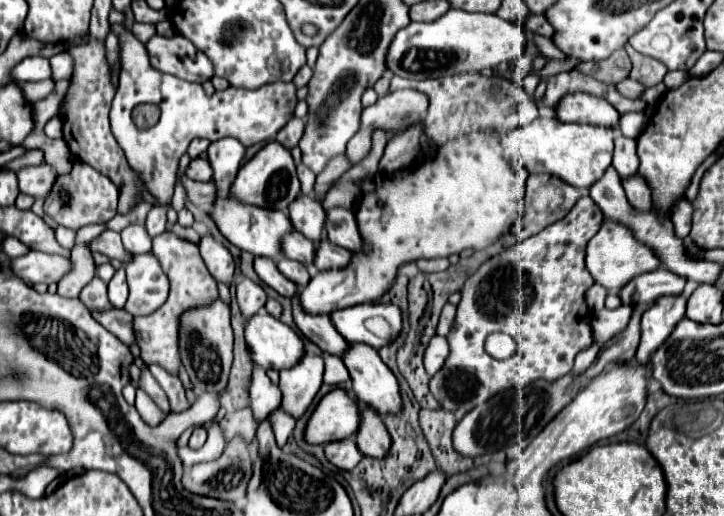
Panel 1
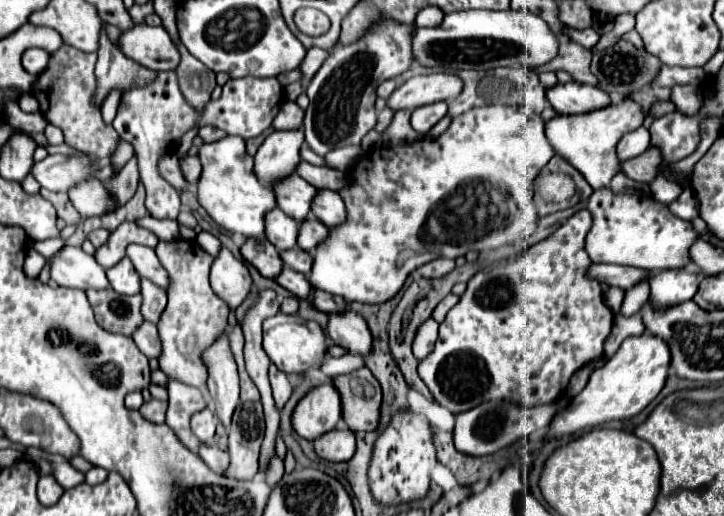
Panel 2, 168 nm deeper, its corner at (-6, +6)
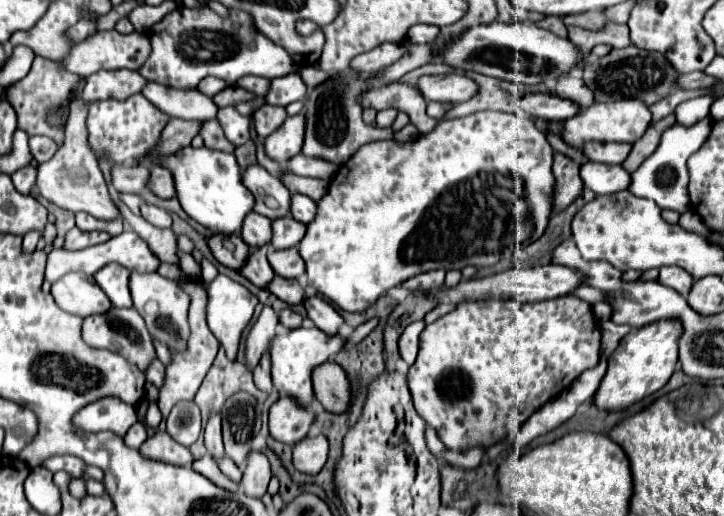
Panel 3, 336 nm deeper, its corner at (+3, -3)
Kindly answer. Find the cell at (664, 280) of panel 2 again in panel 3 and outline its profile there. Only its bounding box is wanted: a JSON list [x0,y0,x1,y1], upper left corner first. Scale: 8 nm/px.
[659,266,693,296]

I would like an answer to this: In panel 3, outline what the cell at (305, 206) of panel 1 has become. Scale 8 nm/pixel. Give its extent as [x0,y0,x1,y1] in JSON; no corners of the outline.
[243,164,291,220]

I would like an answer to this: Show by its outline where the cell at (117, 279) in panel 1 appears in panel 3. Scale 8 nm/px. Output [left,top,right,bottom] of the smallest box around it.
[95,264,133,308]

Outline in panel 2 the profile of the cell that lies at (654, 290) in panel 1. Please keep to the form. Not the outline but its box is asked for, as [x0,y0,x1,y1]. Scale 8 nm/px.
[590,265,652,291]

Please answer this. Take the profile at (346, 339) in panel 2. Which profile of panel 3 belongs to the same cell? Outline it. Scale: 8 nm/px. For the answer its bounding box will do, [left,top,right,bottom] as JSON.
[303,294,343,334]

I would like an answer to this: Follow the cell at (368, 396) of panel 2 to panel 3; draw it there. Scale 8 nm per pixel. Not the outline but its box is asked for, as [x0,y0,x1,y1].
[313,360,349,414]

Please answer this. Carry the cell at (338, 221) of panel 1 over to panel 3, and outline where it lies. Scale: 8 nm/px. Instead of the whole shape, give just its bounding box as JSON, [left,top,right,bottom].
[291,194,315,224]

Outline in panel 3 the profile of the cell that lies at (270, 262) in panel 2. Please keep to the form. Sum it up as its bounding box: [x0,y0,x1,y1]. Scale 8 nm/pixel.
[207,234,249,270]

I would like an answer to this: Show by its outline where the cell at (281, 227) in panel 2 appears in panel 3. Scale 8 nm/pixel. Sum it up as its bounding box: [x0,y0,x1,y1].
[239,212,271,246]

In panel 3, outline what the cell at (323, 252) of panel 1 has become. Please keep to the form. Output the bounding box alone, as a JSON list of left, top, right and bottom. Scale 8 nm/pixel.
[271,216,305,250]

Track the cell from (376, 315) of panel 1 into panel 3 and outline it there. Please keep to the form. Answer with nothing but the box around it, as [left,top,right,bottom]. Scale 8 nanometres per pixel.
[267,276,305,306]

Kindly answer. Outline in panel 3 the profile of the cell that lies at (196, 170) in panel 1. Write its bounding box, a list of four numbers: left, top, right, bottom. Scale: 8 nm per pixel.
[147,166,175,198]

